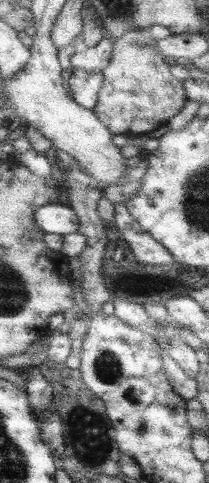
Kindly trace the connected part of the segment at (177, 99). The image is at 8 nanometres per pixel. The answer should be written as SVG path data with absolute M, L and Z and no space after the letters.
M146 30L120 35L112 41L108 64L100 71L102 84L92 112L112 135L142 136L168 123L185 103L184 87L170 75L167 61L152 49Z

